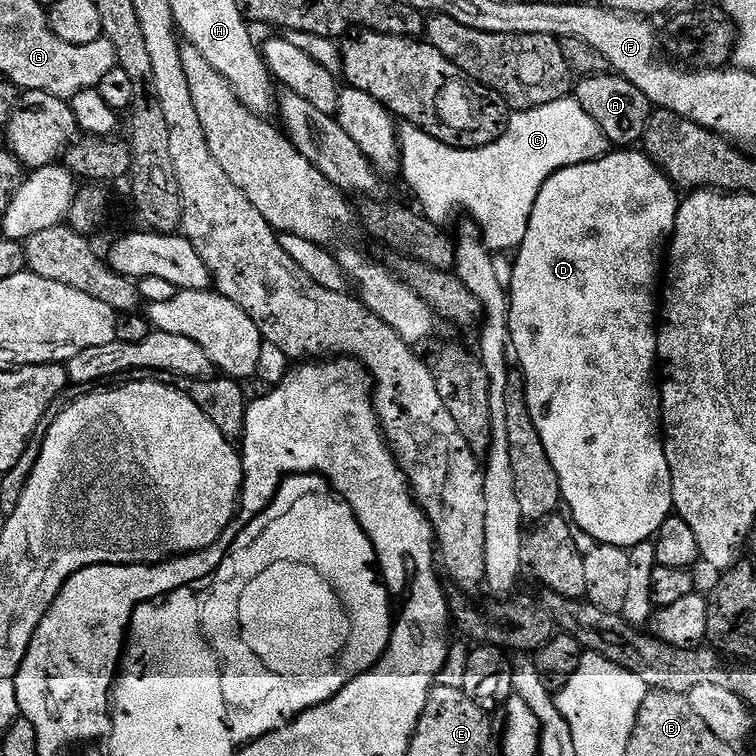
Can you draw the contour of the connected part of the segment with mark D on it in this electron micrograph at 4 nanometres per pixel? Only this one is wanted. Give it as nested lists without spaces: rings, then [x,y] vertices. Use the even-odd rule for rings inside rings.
[[[612,150],[600,156],[597,160],[591,160],[585,164],[558,170],[542,186],[542,190],[538,194],[538,202],[534,202],[534,210],[530,214],[530,226],[526,230],[526,238],[520,243],[520,247],[515,253],[515,256],[517,256],[516,265],[512,268],[512,284],[510,280],[510,303],[508,305],[508,313],[510,314],[510,348],[514,353],[515,363],[516,360],[520,363],[518,368],[524,378],[524,397],[528,403],[530,418],[534,422],[538,438],[542,438],[542,446],[546,446],[546,454],[549,456],[550,462],[553,464],[553,468],[557,471],[558,478],[560,479],[562,500],[566,508],[568,504],[569,513],[567,512],[567,515],[570,517],[571,523],[575,525],[583,535],[589,536],[596,544],[609,544],[610,546],[618,546],[625,550],[631,550],[635,544],[652,540],[653,537],[655,537],[656,531],[662,526],[662,522],[666,522],[666,518],[673,515],[674,512],[672,507],[672,475],[670,474],[670,466],[666,462],[666,454],[664,453],[660,390],[658,387],[658,379],[656,380],[656,372],[658,376],[656,333],[658,331],[658,285],[662,280],[662,265],[666,260],[666,249],[669,247],[672,231],[676,228],[676,215],[680,209],[680,202],[681,197],[678,195],[676,185],[668,179],[668,175],[665,174],[661,168],[657,168],[649,156],[645,156],[643,151],[640,150]]]

